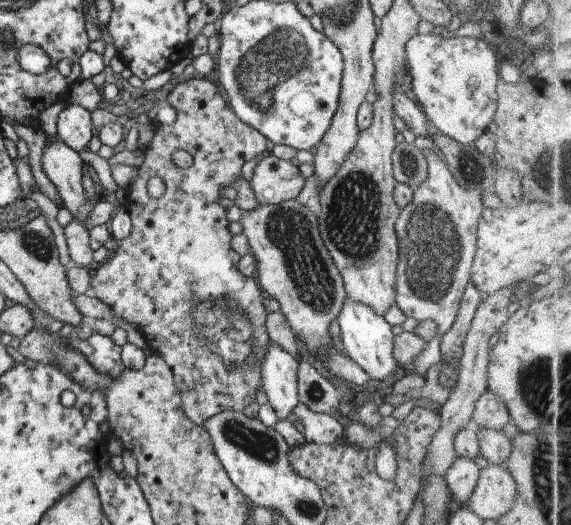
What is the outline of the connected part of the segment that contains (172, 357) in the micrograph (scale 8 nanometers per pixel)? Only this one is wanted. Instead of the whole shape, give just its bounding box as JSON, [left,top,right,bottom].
[89,76,270,426]

